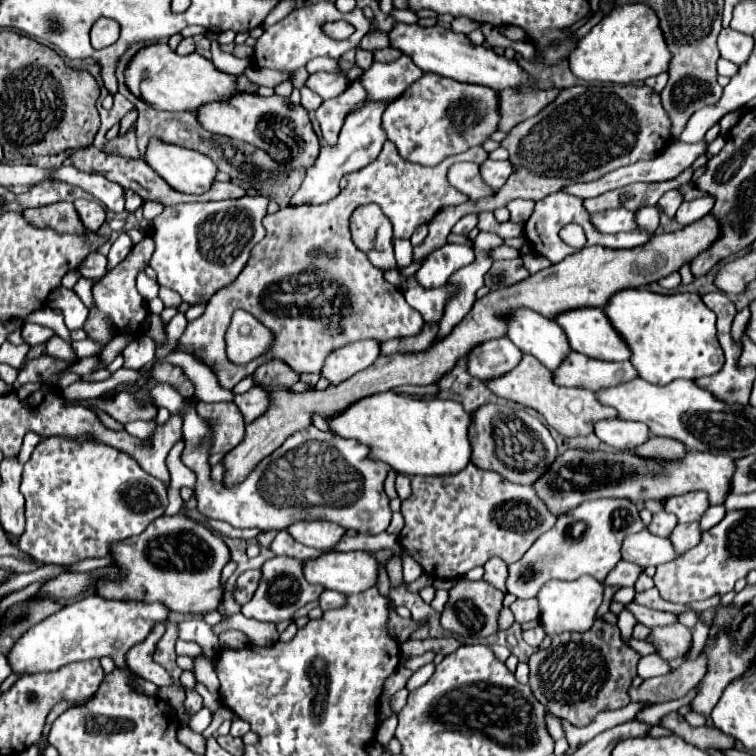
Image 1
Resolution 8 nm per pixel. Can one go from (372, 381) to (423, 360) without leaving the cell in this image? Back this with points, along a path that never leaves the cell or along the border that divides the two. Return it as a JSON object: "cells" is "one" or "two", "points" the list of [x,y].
{"cells":"one","points":[[396,370]]}

